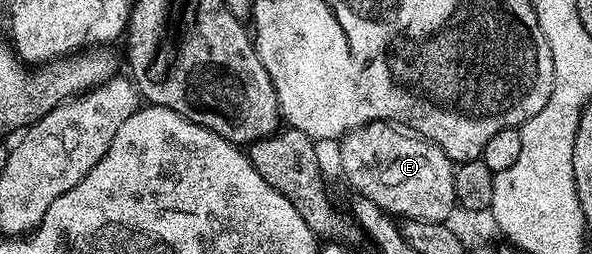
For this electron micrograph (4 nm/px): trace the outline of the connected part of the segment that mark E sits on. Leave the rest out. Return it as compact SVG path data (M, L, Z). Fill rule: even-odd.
M373 121L347 133L341 138L338 147L342 173L358 197L372 199L372 203L379 205L383 213L398 219L424 219L443 223L451 220L450 212L456 209L456 165L448 159L448 155L444 155L444 151L440 151L440 147L425 137L403 131L389 121Z

